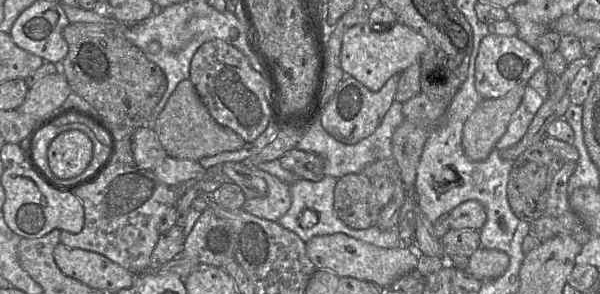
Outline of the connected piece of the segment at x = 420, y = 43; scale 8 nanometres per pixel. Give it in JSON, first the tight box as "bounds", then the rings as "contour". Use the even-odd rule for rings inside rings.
{"bounds":[340,23,428,91],"contour":[[[368,23],[349,28],[342,40],[340,62],[346,75],[361,82],[370,91],[379,91],[393,75],[402,73],[418,62],[428,48],[427,39],[403,23],[390,23],[389,28],[380,24],[370,27]],[[374,27],[380,32],[374,32]]]}

